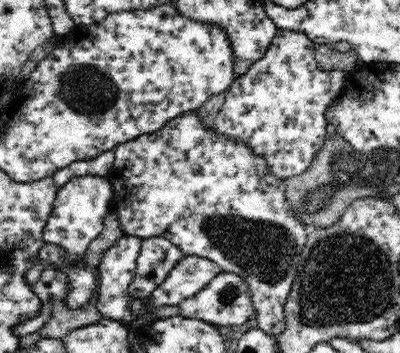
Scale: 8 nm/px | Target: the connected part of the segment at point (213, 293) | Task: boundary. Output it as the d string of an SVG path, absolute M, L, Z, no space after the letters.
M228 272L216 275L200 292L184 298L177 307L180 316L209 322L220 327L220 330L224 327L242 330L252 324L255 314L248 285L241 276Z

